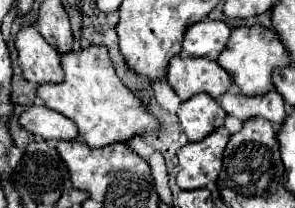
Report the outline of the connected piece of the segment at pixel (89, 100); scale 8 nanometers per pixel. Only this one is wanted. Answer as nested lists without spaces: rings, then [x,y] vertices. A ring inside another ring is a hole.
[[[89,46],[83,48],[81,52],[71,52],[61,56],[61,64],[65,70],[65,80],[61,84],[43,84],[37,88],[37,96],[41,96],[45,100],[45,104],[67,116],[69,120],[75,122],[81,140],[89,146],[89,148],[99,148],[99,146],[111,146],[117,142],[129,142],[135,136],[141,136],[147,130],[155,130],[159,128],[159,120],[141,104],[141,100],[121,82],[121,78],[115,74],[115,68],[111,64],[109,58],[109,50],[107,46]]]

